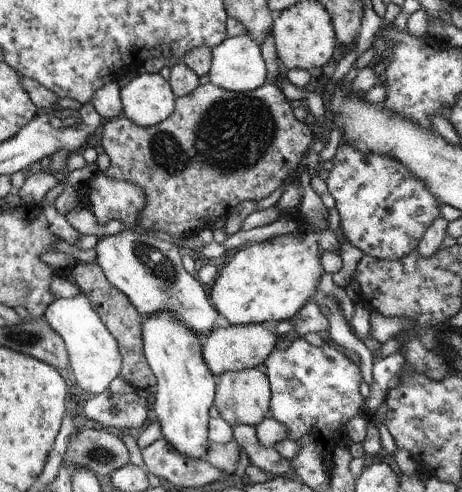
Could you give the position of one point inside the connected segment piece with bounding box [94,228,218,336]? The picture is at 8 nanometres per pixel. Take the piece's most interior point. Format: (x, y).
(146, 266)

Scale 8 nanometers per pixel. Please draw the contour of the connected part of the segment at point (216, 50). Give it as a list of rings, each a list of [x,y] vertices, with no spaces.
[[[250,35],[227,37],[226,42],[211,48],[213,59],[209,70],[210,83],[218,88],[234,92],[255,91],[269,78],[266,58],[263,56],[262,46]]]

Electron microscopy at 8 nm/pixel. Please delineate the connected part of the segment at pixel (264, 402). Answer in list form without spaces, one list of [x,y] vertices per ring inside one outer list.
[[[256,367],[224,372],[216,391],[220,416],[232,427],[236,424],[256,426],[266,417],[270,404],[268,376]]]

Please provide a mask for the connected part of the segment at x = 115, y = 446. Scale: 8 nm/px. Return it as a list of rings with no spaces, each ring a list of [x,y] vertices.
[[[105,427],[100,430],[78,429],[70,436],[63,462],[76,464],[78,468],[88,468],[98,476],[112,475],[131,463],[130,453],[122,439],[108,432]]]

